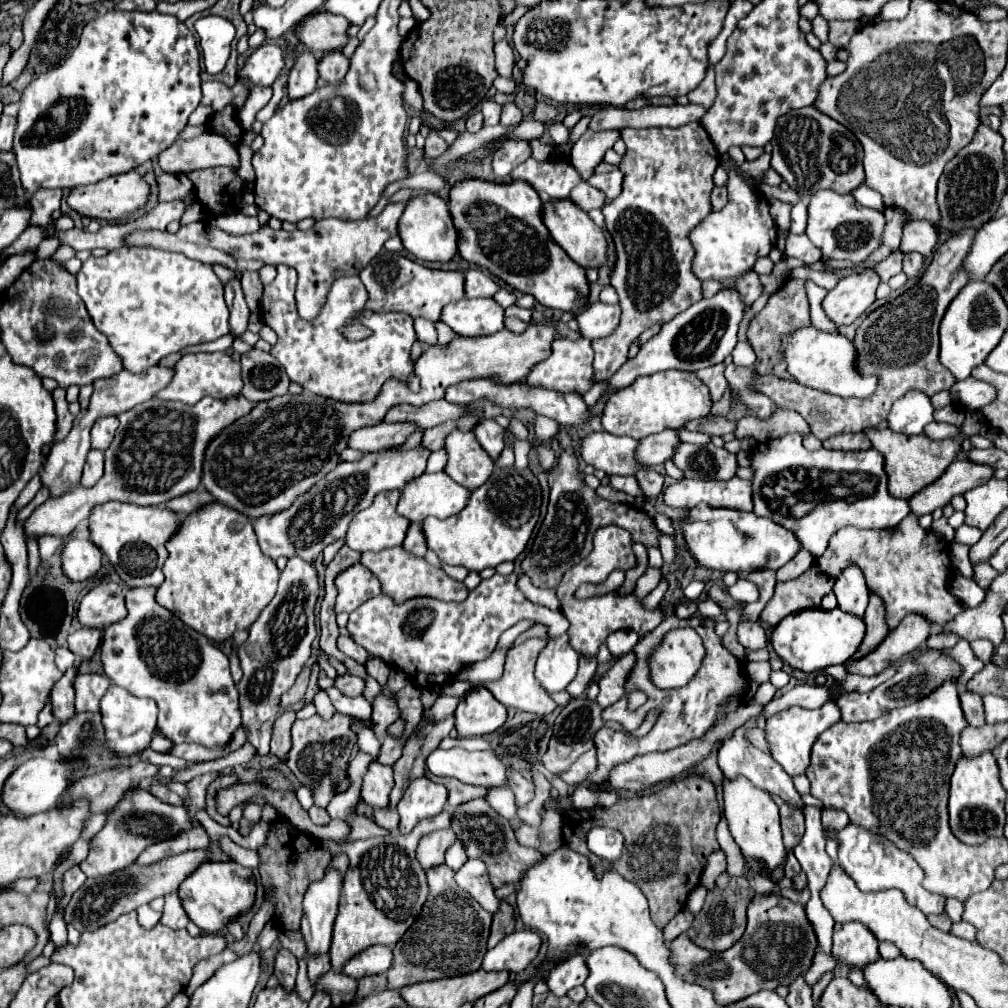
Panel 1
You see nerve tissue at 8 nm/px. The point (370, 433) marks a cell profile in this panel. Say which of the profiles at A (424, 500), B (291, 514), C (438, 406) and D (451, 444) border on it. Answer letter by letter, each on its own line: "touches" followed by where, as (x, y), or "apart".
A: apart
B: touches (377, 451)
C: touches (404, 422)
D: apart

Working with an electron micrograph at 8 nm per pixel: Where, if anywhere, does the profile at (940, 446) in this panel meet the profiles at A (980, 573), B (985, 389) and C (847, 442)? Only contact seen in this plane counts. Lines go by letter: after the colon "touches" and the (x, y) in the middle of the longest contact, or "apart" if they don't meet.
A: apart
B: apart
C: touches (868, 438)

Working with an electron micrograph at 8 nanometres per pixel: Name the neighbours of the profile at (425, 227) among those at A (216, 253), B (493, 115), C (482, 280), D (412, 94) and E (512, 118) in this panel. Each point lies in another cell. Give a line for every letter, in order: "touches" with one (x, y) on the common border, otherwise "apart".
A: touches (400, 217)
B: apart
C: apart
D: apart
E: apart

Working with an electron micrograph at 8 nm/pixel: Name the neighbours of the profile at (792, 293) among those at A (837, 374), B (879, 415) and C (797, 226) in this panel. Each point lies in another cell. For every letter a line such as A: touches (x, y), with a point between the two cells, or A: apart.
A: touches (781, 350)
B: touches (776, 376)
C: apart

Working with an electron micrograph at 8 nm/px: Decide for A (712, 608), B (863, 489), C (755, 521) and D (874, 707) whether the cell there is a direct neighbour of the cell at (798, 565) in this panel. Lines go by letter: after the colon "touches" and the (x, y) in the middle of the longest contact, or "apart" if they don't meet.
A: apart
B: touches (810, 552)
C: touches (789, 560)
D: apart

